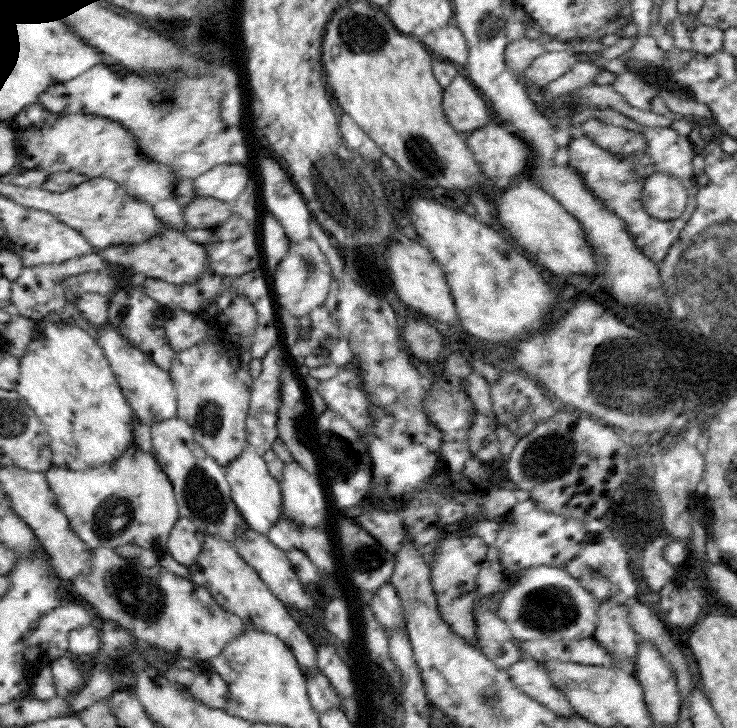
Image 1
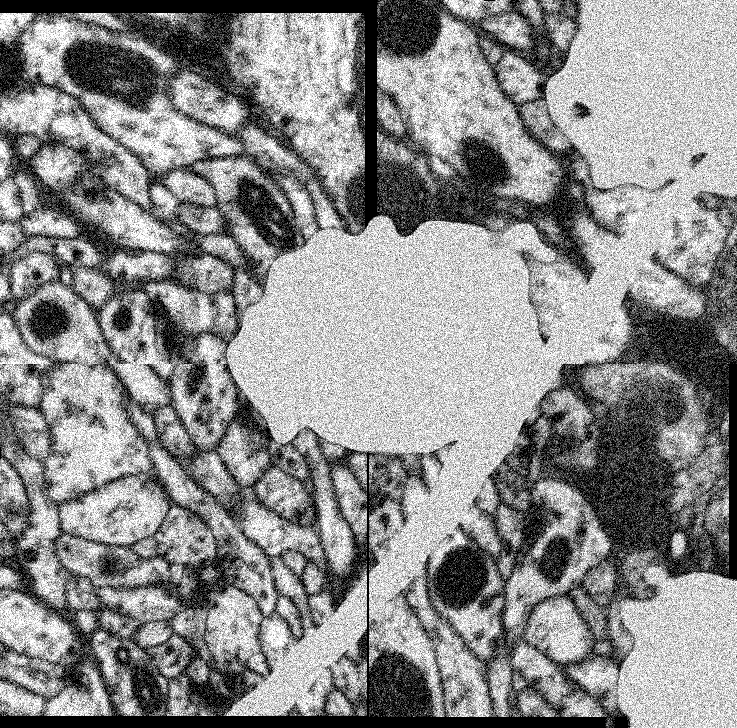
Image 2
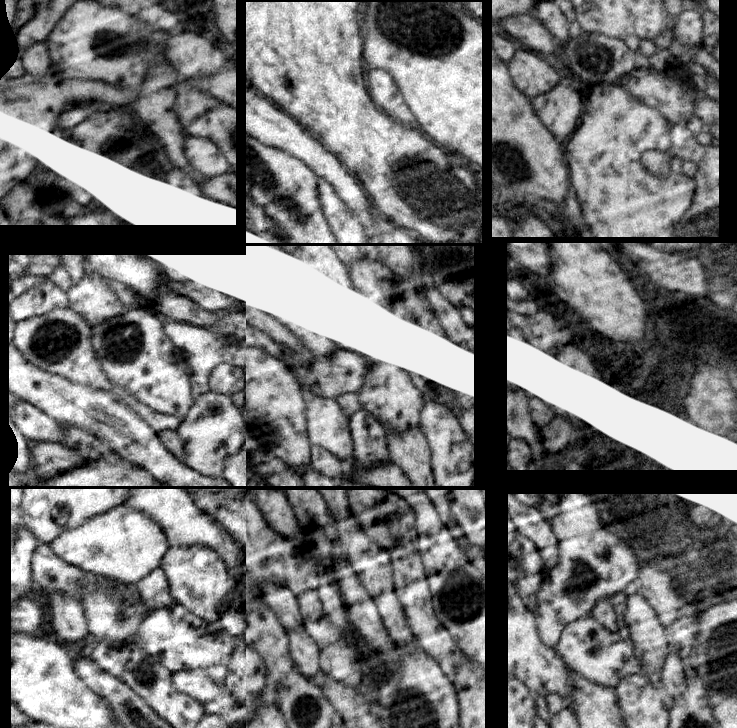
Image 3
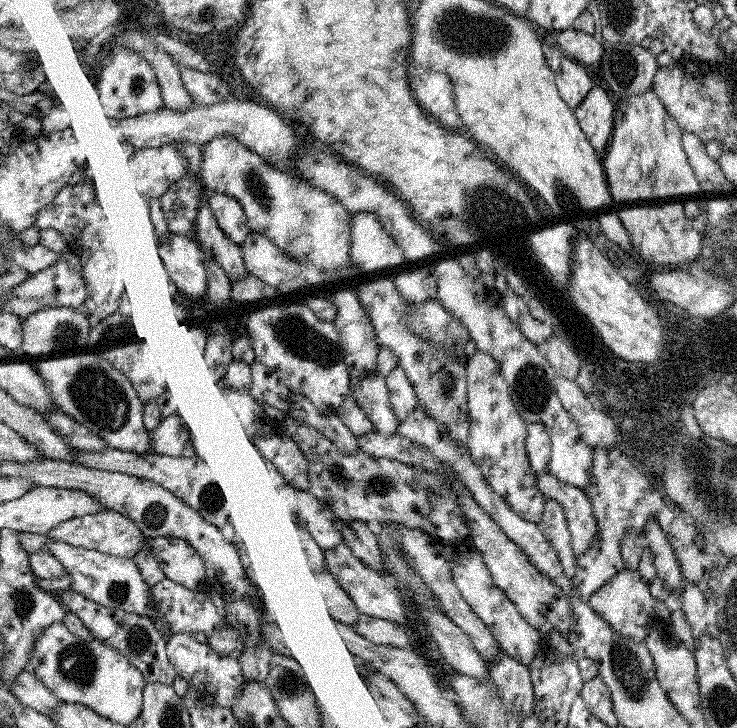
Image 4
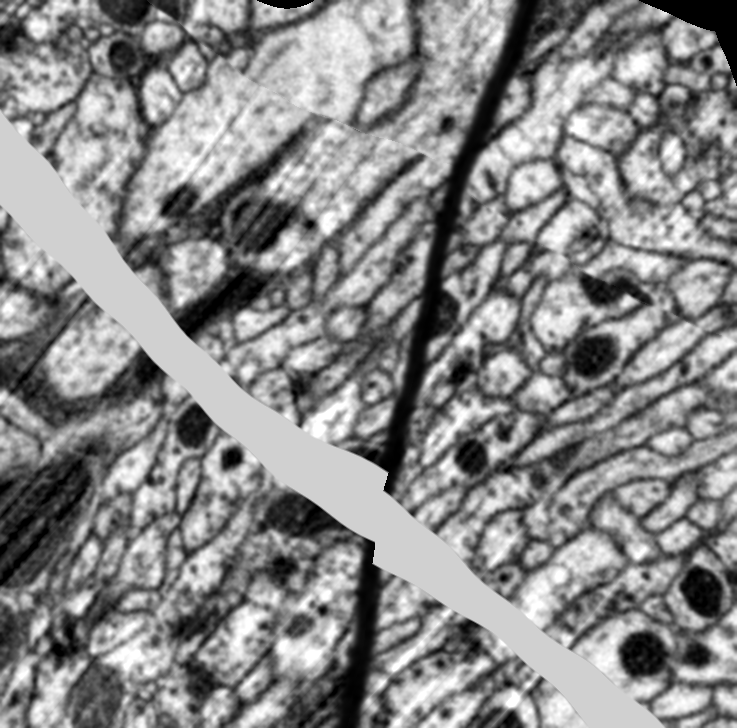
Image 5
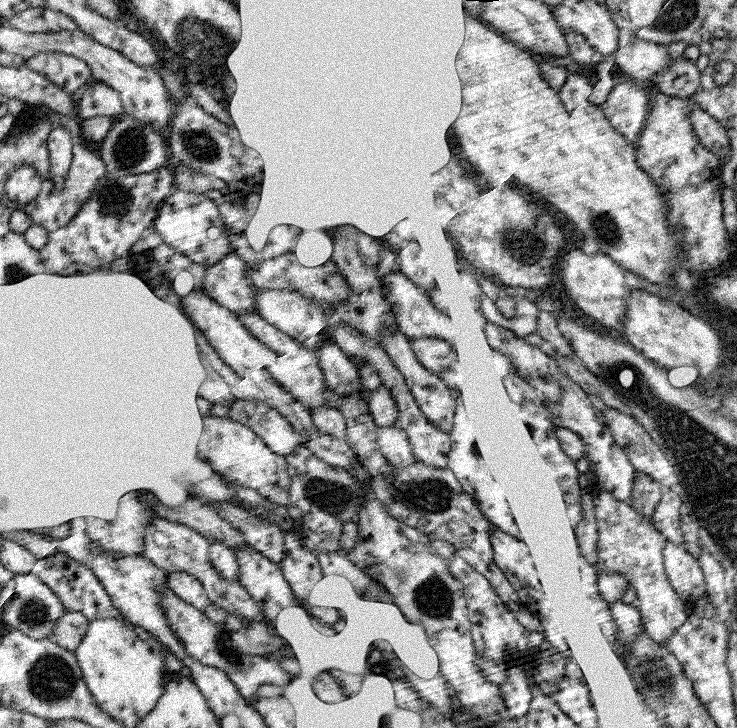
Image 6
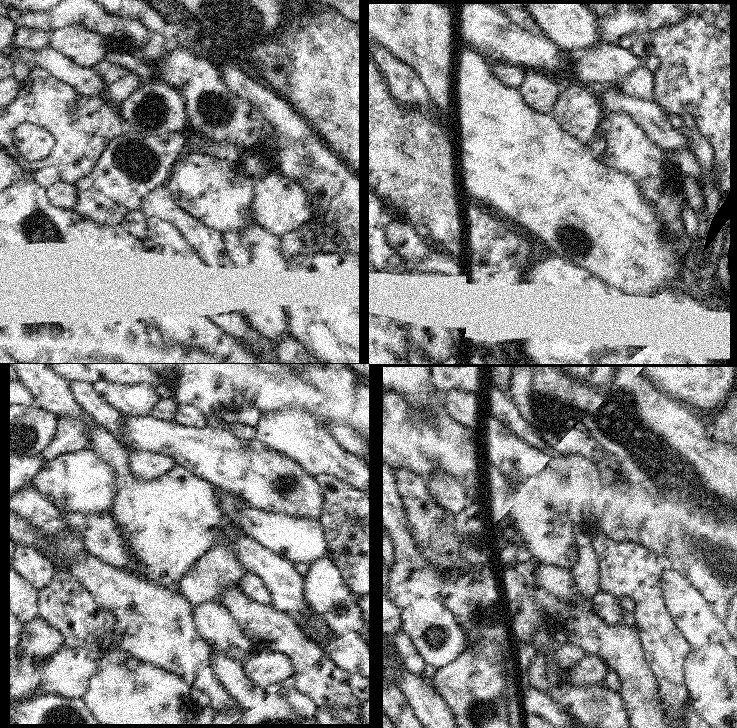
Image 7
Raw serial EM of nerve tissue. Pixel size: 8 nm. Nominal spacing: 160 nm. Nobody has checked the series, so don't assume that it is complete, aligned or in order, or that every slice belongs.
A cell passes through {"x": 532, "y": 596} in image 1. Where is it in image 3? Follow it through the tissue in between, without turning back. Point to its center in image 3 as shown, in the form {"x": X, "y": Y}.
{"x": 600, "y": 655}

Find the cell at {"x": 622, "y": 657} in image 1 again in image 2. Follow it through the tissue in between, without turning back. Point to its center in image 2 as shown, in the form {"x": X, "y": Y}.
{"x": 592, "y": 613}

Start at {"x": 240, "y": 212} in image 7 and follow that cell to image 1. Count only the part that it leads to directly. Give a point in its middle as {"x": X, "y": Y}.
{"x": 227, "y": 182}

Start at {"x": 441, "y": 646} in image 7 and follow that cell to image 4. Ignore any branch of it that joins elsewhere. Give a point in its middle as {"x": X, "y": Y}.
{"x": 372, "y": 592}

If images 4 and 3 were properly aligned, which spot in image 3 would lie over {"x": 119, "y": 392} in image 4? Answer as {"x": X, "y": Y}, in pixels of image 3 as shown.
{"x": 131, "y": 410}

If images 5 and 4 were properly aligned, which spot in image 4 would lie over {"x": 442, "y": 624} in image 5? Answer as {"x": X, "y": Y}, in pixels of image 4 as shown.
{"x": 214, "y": 615}

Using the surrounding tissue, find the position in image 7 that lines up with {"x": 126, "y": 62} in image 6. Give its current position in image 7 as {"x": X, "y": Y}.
{"x": 129, "y": 33}

